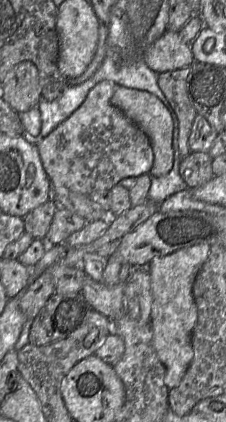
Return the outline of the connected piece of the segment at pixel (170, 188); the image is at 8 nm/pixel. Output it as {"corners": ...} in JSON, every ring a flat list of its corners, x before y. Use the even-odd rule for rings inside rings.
{"corners":[[171,116,173,121,173,166,172,169,164,176,151,176,151,186,148,192,148,200,161,204,165,199,173,194,184,191,188,188,185,181,182,179,179,166,181,156,179,153,178,136,179,136,179,122,177,117]]}

